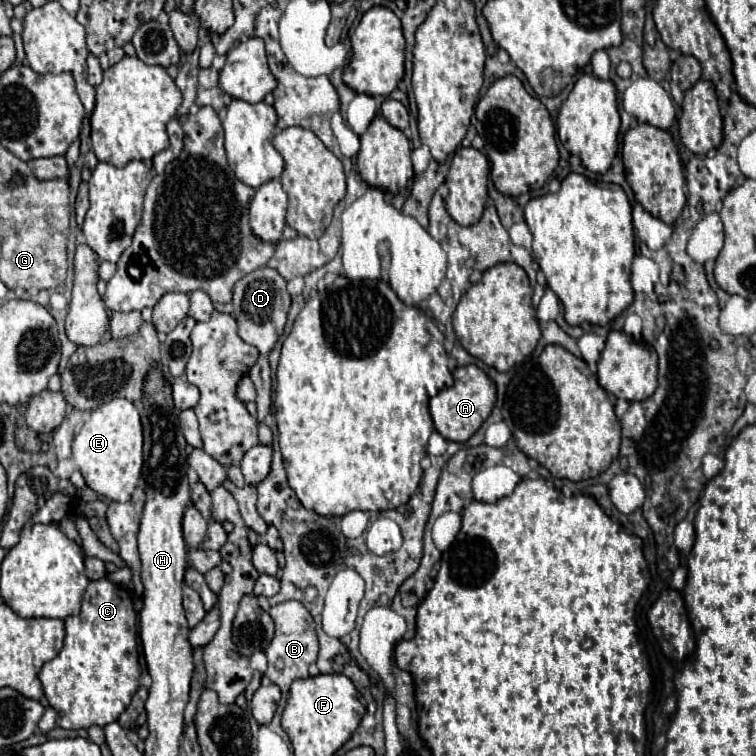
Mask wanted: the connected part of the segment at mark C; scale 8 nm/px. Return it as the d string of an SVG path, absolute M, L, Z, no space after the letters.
M108 578L92 580L84 592L80 614L64 622L64 646L38 674L48 704L58 712L56 724L66 730L78 730L92 724L106 726L116 722L140 686L136 610L132 608L132 596Z

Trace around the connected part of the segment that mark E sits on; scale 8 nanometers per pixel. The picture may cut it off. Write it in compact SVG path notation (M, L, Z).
M114 398L94 408L72 442L72 460L88 488L114 502L130 500L142 468L142 424L134 404L126 398Z

